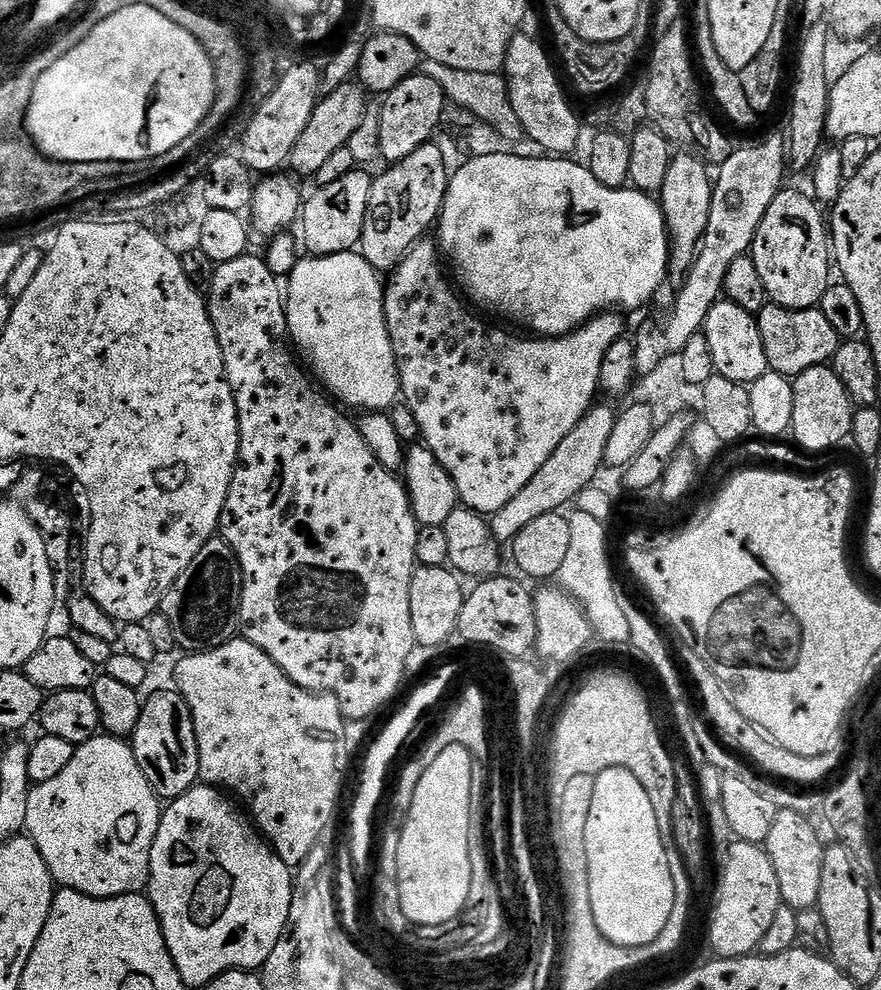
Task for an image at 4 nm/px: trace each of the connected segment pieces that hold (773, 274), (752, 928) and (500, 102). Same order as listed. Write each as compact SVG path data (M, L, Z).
M791 186L781 190L774 202L770 202L770 210L766 210L766 218L762 218L762 226L758 226L758 234L750 249L754 266L758 266L758 275L762 277L762 286L766 286L768 291L769 301L794 310L817 307L830 283L830 228L825 213L824 216L820 213L821 205L809 193L808 196L804 192L795 192Z
M736 840L727 845L726 851L720 885L716 888L716 905L712 908L712 925L708 928L708 940L716 951L713 953L722 960L753 955L782 903L778 874L774 874L774 866L763 846Z
M422 58L419 73L442 86L445 99L456 103L457 109L469 112L479 123L488 124L504 141L518 144L525 141L524 127L510 102L507 77L501 73L483 74L477 71L457 70L434 59Z

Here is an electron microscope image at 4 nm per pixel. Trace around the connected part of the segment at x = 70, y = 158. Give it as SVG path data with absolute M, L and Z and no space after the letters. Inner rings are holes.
M138 2L134 6L126 6L126 10L118 10L118 14L110 14L110 18L106 18L102 22L98 22L98 26L94 26L94 30L90 30L87 38L78 42L78 46L74 46L74 50L70 50L70 54L60 56L58 62L54 62L54 66L47 68L37 78L29 106L22 117L22 123L28 127L29 138L27 137L27 139L34 145L35 150L41 156L48 157L49 160L60 160L63 164L106 162L107 160L121 162L153 160L166 154L166 150L174 150L174 146L178 146L178 142L190 138L190 134L194 134L194 130L198 130L198 126L206 118L206 114L211 110L215 100L216 71L212 65L212 59L208 56L208 51L196 41L194 34L190 34L186 30L182 30L182 26L170 22L170 18L166 18L166 14L158 14L158 10Z

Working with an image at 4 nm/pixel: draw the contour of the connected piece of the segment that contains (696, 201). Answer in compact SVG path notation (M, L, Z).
M691 154L673 155L670 170L666 174L666 182L662 182L658 193L660 209L664 211L664 220L668 223L668 239L670 241L669 273L683 278L688 275L700 240L706 230L706 222L710 222L710 202L712 201L713 177L708 176L709 165L699 156Z

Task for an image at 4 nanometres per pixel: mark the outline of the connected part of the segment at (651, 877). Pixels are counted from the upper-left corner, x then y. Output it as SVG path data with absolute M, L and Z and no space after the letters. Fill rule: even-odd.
M607 768L591 781L586 818L586 862L590 874L590 906L602 935L611 944L623 948L645 948L654 942L654 938L666 930L666 922L670 922L674 910L674 878L670 878L670 866L666 863L662 834L658 834L654 806L650 806L642 782L638 782L630 770Z

